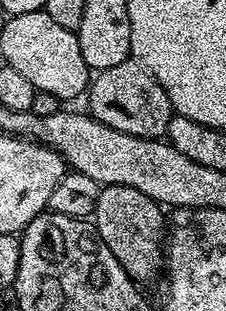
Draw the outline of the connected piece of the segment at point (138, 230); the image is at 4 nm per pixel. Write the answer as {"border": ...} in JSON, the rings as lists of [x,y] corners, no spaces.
{"border":[[[105,185],[101,188],[94,214],[97,235],[110,247],[110,255],[122,263],[126,275],[137,283],[161,276],[166,265],[166,213],[150,195],[134,191],[134,187]]]}

